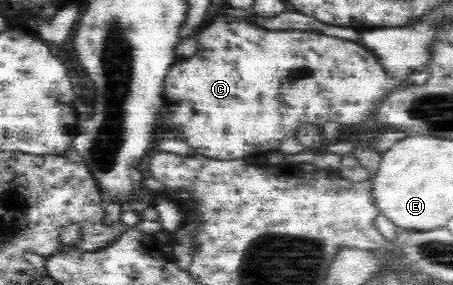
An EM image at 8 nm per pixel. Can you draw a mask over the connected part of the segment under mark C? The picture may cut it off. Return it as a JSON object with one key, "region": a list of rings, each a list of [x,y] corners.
{"region":[[[225,16],[217,18],[211,22],[211,26],[207,26],[199,36],[197,36],[197,44],[199,50],[196,50],[195,56],[181,58],[177,60],[173,66],[169,68],[164,81],[164,106],[170,113],[169,122],[175,131],[175,134],[184,140],[193,150],[195,155],[202,157],[213,157],[218,161],[231,161],[233,159],[245,159],[249,155],[259,156],[267,152],[273,151],[273,148],[278,148],[280,142],[293,137],[293,133],[299,126],[323,125],[325,122],[338,122],[339,124],[359,124],[365,122],[367,117],[372,116],[376,112],[376,107],[380,103],[381,96],[385,95],[387,88],[391,83],[387,81],[387,76],[384,76],[383,70],[374,60],[373,55],[365,50],[360,44],[355,41],[337,38],[318,33],[313,30],[269,30],[263,28],[248,20],[233,20],[235,24],[227,22]]]}

